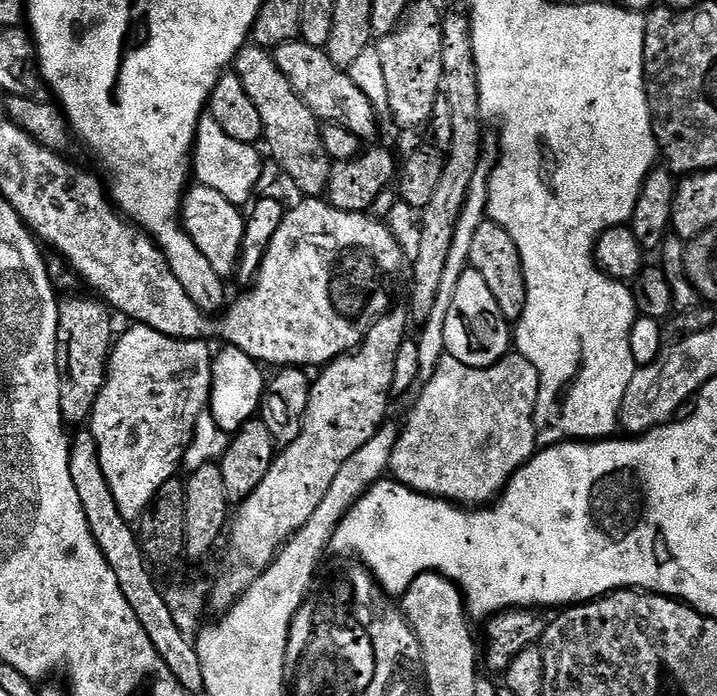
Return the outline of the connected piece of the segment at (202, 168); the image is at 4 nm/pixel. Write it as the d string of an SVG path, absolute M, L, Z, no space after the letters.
M205 114L200 118L200 125L196 128L196 142L192 146L190 157L190 172L195 183L202 188L218 190L226 202L237 206L244 206L244 203L253 199L252 191L260 180L264 168L260 165L260 152L256 144L243 144L234 142L234 138L227 136L214 122L211 114Z

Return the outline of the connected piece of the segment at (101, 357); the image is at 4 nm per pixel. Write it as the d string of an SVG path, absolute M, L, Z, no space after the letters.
M76 294L65 295L68 297L60 300L60 317L58 318L56 357L58 358L58 378L60 379L60 413L65 425L80 424L76 426L84 426L92 419L94 402L104 388L104 379L108 376L108 358L114 343L113 313L103 299L97 298L95 295L92 295L93 297L72 295Z

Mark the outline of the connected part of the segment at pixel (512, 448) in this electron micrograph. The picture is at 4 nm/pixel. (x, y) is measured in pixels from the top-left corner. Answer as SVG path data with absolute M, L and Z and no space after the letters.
M509 354L501 358L494 366L489 368L475 368L466 366L458 362L458 358L450 355L443 355L440 364L434 372L434 378L426 382L419 389L420 397L416 400L416 405L408 412L408 421L402 424L399 429L397 444L393 448L392 457L389 460L389 469L391 479L397 480L400 484L413 488L415 492L422 493L423 496L438 496L447 498L460 506L484 506L489 502L495 501L504 487L510 482L513 474L522 467L528 460L532 459L538 451L536 443L536 423L534 414L536 413L536 403L538 402L538 390L540 389L540 379L538 370L530 366L530 362L519 354Z

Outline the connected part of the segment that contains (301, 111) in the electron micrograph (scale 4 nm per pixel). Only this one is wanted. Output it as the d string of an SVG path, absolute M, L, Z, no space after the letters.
M249 43L236 56L234 71L246 94L250 94L250 102L254 102L258 115L262 117L262 140L268 143L273 162L292 179L301 197L323 197L328 191L334 162L326 154L326 146L322 146L321 121L317 120L310 106L306 106L306 102L294 94L294 88L290 82L286 82L286 76L278 70L273 53Z

